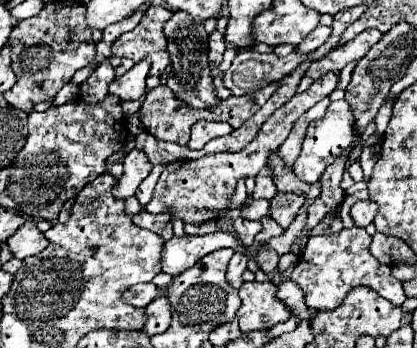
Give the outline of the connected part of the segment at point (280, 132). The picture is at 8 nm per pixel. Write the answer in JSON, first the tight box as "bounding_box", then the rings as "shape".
{"bounding_box":[144,72,338,224],"shape":[[[328,72],[322,80],[316,80],[306,92],[296,94],[292,100],[288,100],[284,106],[280,106],[258,130],[256,138],[238,152],[218,152],[208,154],[198,160],[178,160],[166,166],[166,170],[160,174],[160,180],[156,182],[152,200],[144,206],[150,214],[172,214],[180,218],[182,222],[190,224],[202,224],[206,220],[218,220],[222,216],[222,210],[226,210],[228,198],[236,188],[236,182],[246,176],[256,176],[268,162],[268,156],[276,152],[276,148],[286,140],[286,136],[292,130],[292,124],[316,102],[320,102],[324,96],[328,96],[338,82],[336,72]]]}

